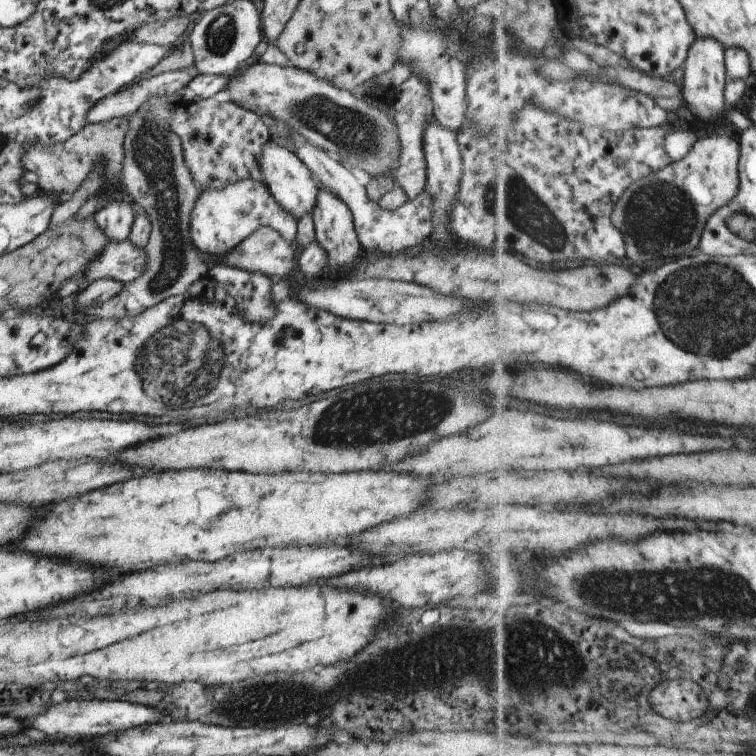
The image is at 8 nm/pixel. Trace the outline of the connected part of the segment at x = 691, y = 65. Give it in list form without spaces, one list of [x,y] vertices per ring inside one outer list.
[[[697,39],[690,48],[683,80],[683,100],[691,113],[704,122],[717,122],[730,109],[726,101],[726,86],[729,80],[726,67],[726,48],[715,39]]]

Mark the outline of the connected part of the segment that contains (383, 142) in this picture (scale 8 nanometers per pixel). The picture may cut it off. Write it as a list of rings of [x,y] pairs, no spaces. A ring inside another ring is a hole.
[[[260,60],[232,71],[226,85],[224,86],[229,94],[229,102],[235,103],[257,112],[261,117],[268,115],[285,123],[297,135],[300,135],[310,145],[317,147],[335,159],[345,168],[360,168],[371,177],[387,174],[387,164],[391,162],[391,153],[395,149],[400,150],[398,143],[396,124],[393,118],[389,119],[387,112],[380,111],[364,100],[358,99],[350,91],[337,89],[328,80],[318,79],[315,75],[289,65],[267,64]]]

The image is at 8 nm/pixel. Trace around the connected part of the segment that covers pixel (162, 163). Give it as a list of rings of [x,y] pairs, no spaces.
[[[177,94],[165,97],[149,97],[131,115],[122,144],[124,159],[119,182],[135,204],[143,208],[150,224],[146,251],[146,263],[142,273],[133,280],[122,283],[121,290],[102,303],[87,308],[75,308],[95,318],[130,317],[143,309],[175,294],[183,294],[186,288],[206,276],[209,265],[193,246],[189,236],[190,212],[200,195],[199,188],[191,180],[183,162],[182,148],[176,134],[170,129],[169,115],[179,104]]]

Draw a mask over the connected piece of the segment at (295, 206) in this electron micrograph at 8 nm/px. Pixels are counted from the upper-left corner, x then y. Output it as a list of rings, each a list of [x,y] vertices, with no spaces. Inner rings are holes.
[[[269,138],[268,142],[263,145],[258,163],[262,174],[262,182],[279,208],[282,208],[297,221],[302,216],[309,215],[314,207],[320,186],[313,179],[310,170],[295,154],[286,148],[275,145]]]

